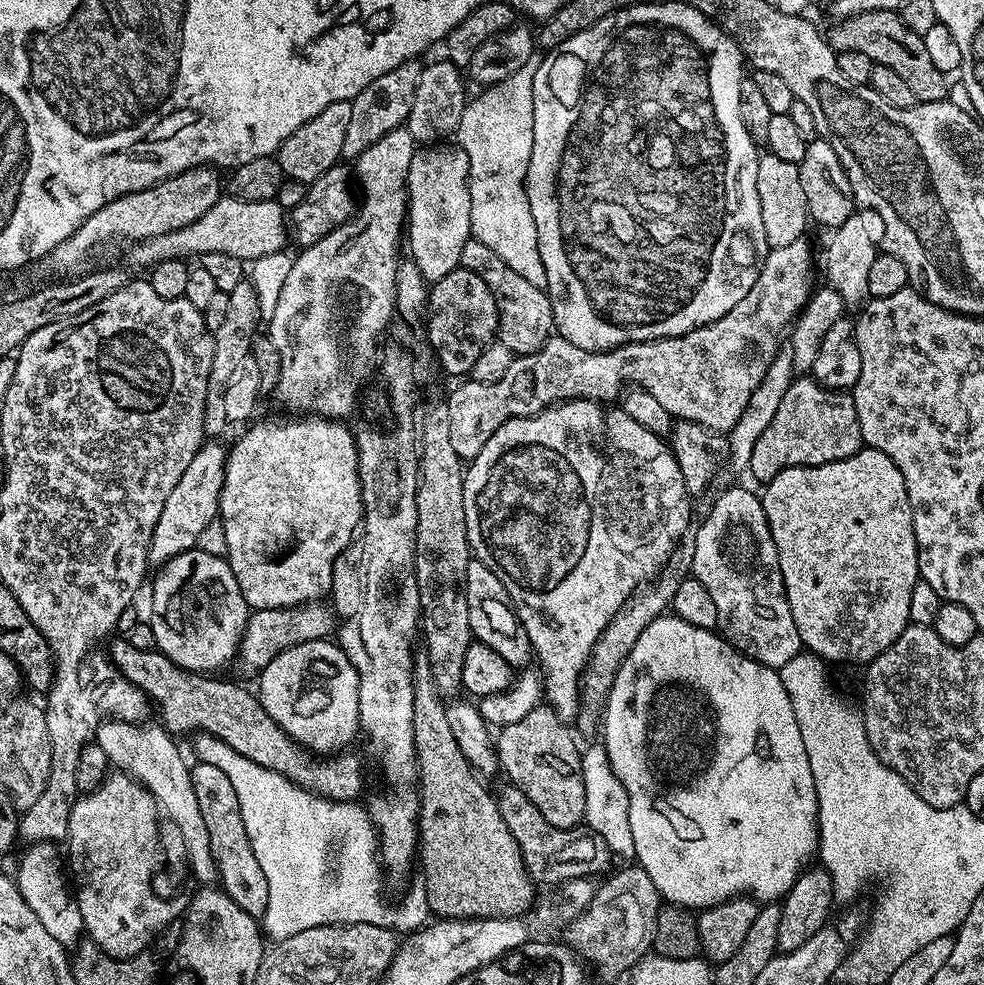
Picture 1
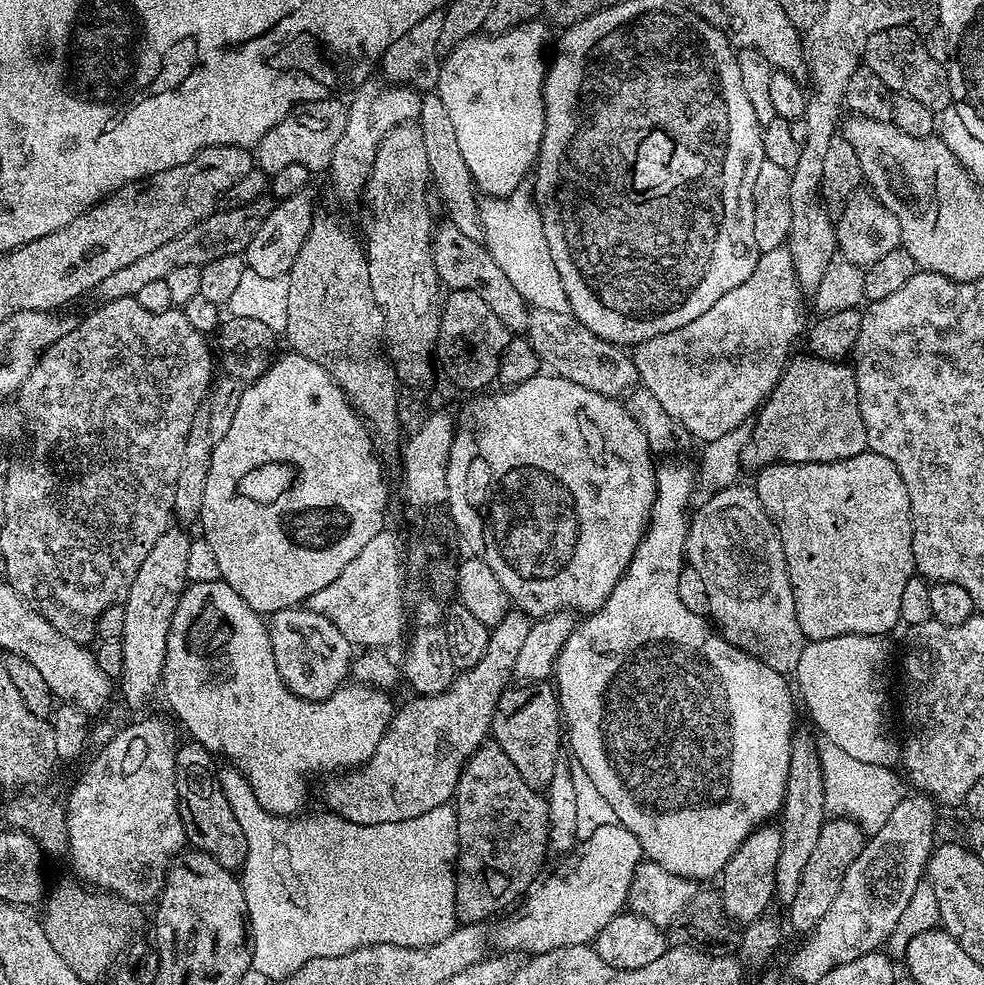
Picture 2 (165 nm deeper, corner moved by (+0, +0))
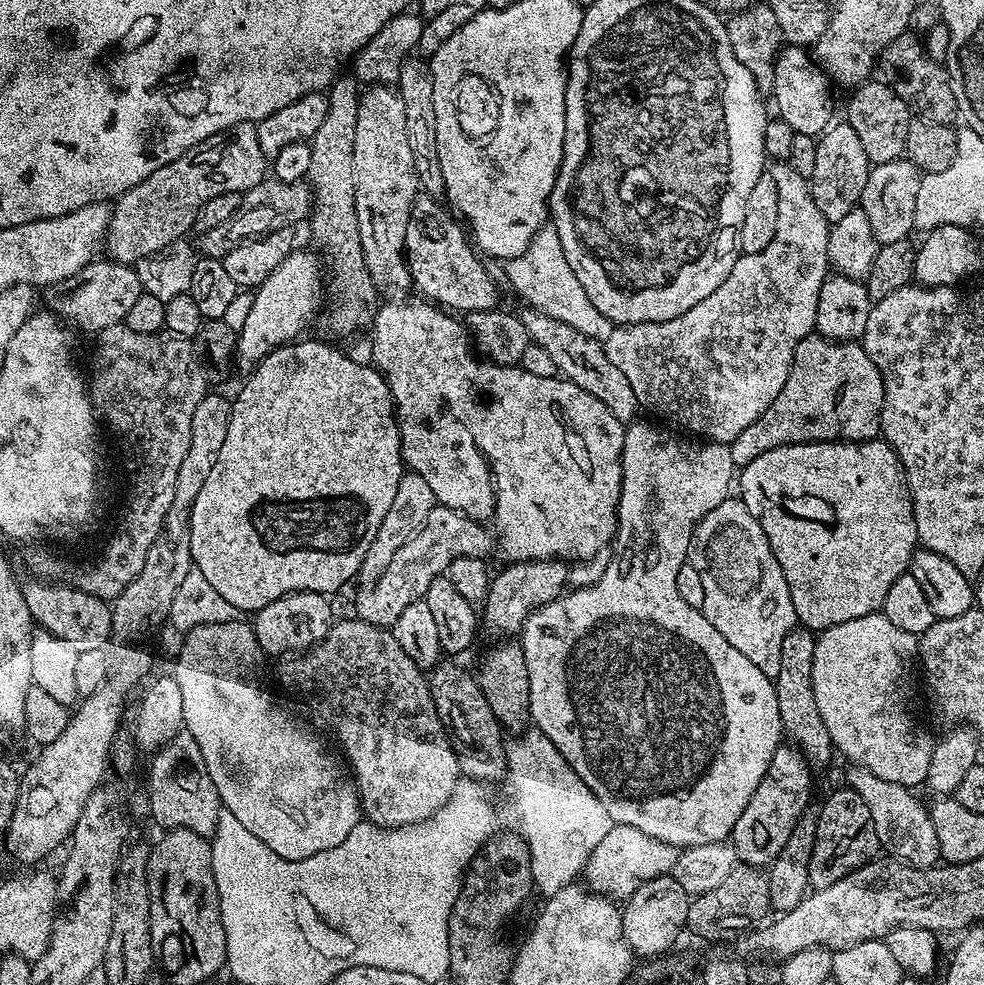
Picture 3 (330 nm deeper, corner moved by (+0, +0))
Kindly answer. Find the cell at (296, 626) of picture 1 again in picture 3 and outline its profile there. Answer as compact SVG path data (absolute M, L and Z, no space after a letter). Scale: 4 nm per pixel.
M438 506L430 510L426 522L414 533L412 540L394 554L384 573L363 589L365 592L356 600L355 615L380 628L388 628L410 602L424 598L426 590L430 590L430 582L445 575L454 558L469 556L484 560L491 552L494 552L494 536L485 525L454 508Z

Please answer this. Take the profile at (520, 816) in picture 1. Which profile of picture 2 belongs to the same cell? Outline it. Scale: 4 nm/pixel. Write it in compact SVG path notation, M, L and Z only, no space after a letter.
M485 742L469 758L458 778L454 811L460 846L456 919L461 925L482 924L489 919L487 916L515 905L539 879L550 850L548 802L537 789L526 786L514 762L506 758L506 750L494 742Z

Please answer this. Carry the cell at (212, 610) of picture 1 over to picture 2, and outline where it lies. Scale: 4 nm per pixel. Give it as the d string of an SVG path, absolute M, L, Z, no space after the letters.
M221 579L189 583L185 588L166 638L162 696L163 692L173 714L192 735L189 737L217 757L225 756L228 759L225 761L248 779L254 798L267 812L289 818L305 811L308 784L300 776L312 776L315 772L336 774L367 764L394 715L394 703L388 694L333 694L325 700L307 700L294 694L282 682L282 674L278 674L265 617L246 606L238 593Z

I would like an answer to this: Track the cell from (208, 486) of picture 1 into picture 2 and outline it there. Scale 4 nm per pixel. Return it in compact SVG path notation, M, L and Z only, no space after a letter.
M169 527L167 532L154 542L154 550L146 554L142 567L130 586L130 594L126 594L123 606L126 619L123 623L122 664L124 674L118 684L118 692L130 707L136 708L144 704L152 695L157 695L164 678L166 662L166 638L170 634L170 622L174 618L174 610L178 610L178 602L190 581L186 574L186 561L193 542L179 527Z

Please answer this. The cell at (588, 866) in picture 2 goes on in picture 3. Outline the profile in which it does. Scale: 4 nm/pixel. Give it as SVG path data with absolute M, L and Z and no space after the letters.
M613 823L610 834L598 842L584 863L582 880L591 891L623 902L634 894L634 890L638 890L638 886L642 886L642 882L669 875L676 865L677 855L678 849L665 840L650 838L650 834L642 834L642 830L634 830L634 826Z

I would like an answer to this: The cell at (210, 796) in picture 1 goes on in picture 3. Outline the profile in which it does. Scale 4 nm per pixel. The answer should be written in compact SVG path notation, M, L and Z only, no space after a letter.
M187 730L151 753L148 764L148 808L161 824L161 829L185 828L194 834L211 838L216 832L222 811L220 795L214 790L214 782L206 770L202 750Z

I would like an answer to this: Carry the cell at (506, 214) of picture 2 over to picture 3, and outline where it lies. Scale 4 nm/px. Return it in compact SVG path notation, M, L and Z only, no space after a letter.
M551 226L541 227L530 246L520 256L507 261L508 284L525 301L525 305L537 308L539 312L550 314L550 318L558 318L558 322L566 322L566 326L574 326L574 330L582 330L590 338L603 342L610 338L613 325L586 298L586 290L582 290L582 282L574 278L574 270L570 270L570 262L566 262L566 254L562 254L562 242L558 242L558 234Z

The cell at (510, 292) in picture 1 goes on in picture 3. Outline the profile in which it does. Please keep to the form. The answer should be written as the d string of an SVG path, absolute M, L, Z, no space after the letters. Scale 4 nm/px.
M417 195L406 226L404 251L415 291L420 291L417 293L423 299L456 314L497 307L498 286L488 277L485 261L474 251L465 229L456 225L457 217L451 211L444 212L445 205L440 203L435 196Z

